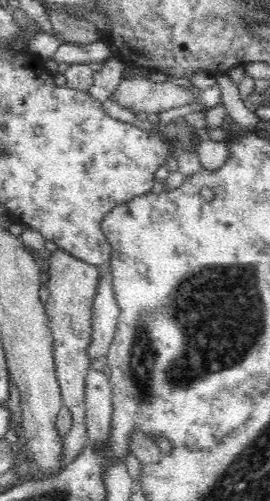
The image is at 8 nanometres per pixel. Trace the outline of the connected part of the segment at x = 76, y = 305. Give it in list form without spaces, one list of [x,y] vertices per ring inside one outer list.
[[[59,247],[52,253],[49,264],[50,279],[47,281],[49,298],[45,306],[46,316],[53,333],[54,362],[56,377],[60,383],[62,404],[72,411],[71,429],[62,439],[64,447],[62,458],[63,461],[72,461],[76,459],[77,453],[87,446],[84,398],[86,377],[92,362],[87,355],[87,348],[93,333],[92,307],[102,274],[95,265],[80,261]]]

